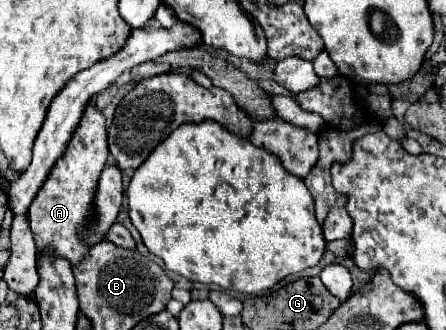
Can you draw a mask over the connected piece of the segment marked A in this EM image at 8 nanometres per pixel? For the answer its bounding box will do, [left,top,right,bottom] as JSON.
[27,104,109,264]

